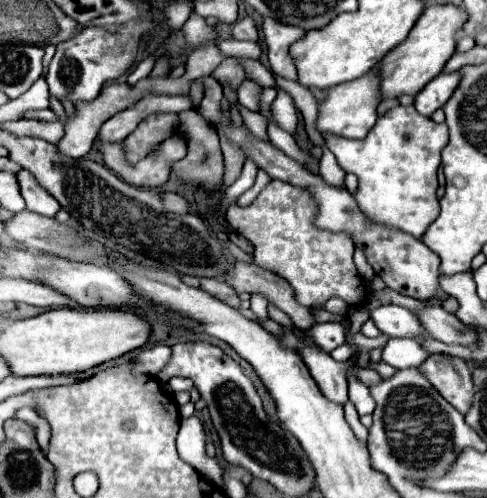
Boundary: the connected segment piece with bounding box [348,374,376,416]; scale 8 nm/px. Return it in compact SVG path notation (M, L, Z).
M354 374L348 376L348 392L350 392L350 400L354 402L354 406L356 406L356 410L358 410L360 416L374 412L376 402L374 402L368 386L360 384L360 380L356 380Z

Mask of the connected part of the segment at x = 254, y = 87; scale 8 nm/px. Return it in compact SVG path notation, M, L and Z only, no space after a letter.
M244 80L236 92L240 105L253 112L258 111L258 94L260 94L260 86L252 80Z

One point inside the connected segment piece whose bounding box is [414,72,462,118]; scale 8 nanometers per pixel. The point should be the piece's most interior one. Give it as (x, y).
(435, 94)

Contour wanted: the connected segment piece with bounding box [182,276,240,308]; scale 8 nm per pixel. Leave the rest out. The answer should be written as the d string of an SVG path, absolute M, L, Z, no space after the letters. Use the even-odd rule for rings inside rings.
M182 276L182 278L184 278L184 284L204 290L210 296L216 296L220 302L224 302L224 304L228 304L232 308L240 304L236 290L232 286L228 286L226 282L222 282L222 280L216 280L216 278L194 278L194 276Z

